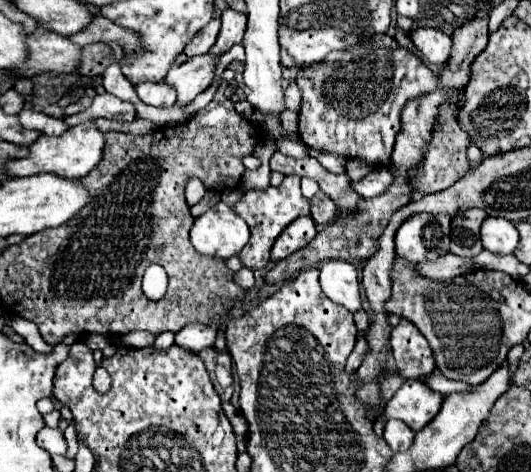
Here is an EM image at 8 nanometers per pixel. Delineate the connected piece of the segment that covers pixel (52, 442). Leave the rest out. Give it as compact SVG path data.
M42 428L38 432L38 446L50 454L66 454L66 440L62 428Z

